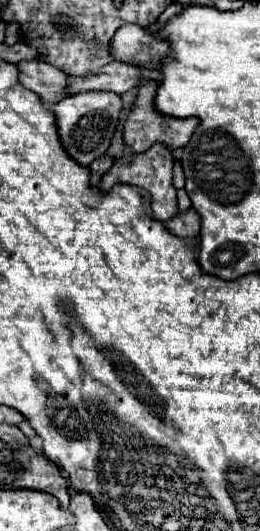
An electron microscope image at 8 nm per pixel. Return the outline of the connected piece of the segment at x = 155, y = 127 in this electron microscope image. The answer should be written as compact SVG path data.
M147 81L145 85L139 87L139 95L135 99L135 105L125 121L125 143L135 151L135 153L143 153L147 151L155 141L165 143L169 149L179 149L185 147L193 135L193 131L199 125L197 117L187 117L187 119L175 119L169 115L163 115L157 111L155 107L155 95L157 95L157 81Z

